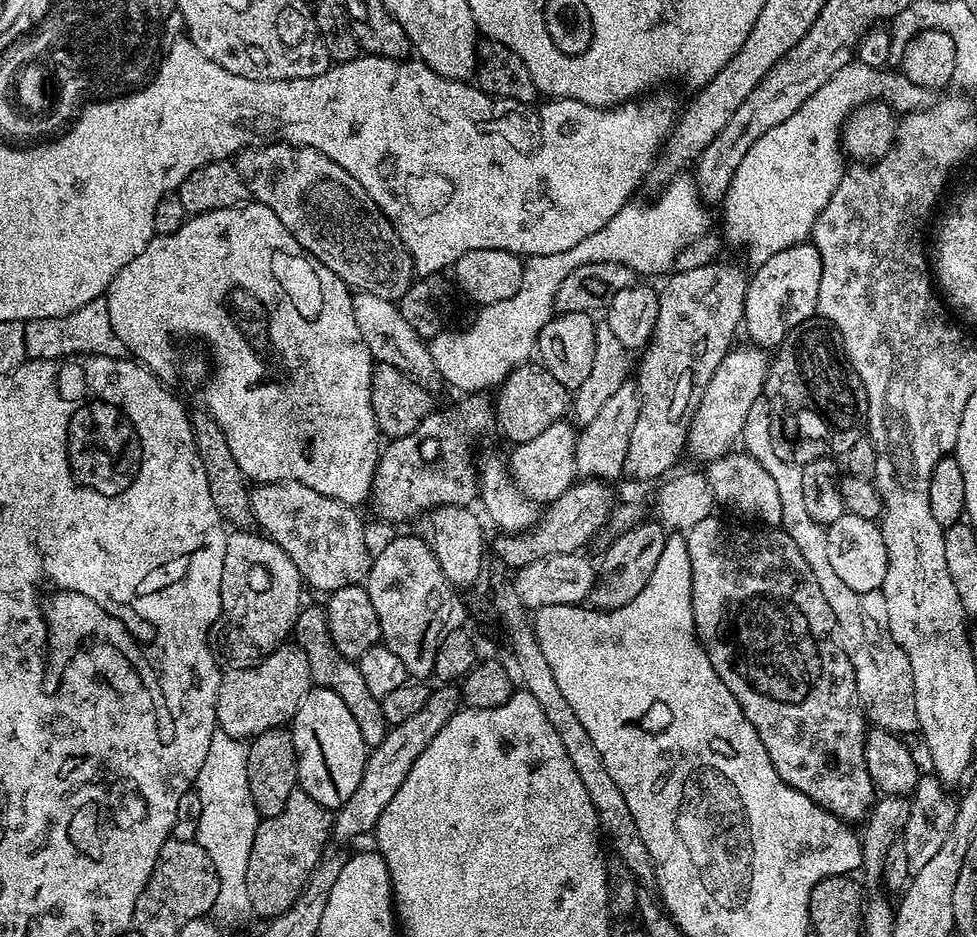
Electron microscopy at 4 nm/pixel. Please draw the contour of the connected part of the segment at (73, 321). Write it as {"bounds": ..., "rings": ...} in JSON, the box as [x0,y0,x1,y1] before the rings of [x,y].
{"bounds":[23,298,125,360],"rings":[[[104,298],[92,300],[86,306],[58,318],[34,318],[23,321],[23,326],[26,353],[35,360],[56,360],[62,356],[77,354],[118,356],[125,351],[123,342],[110,326],[108,301]]]}

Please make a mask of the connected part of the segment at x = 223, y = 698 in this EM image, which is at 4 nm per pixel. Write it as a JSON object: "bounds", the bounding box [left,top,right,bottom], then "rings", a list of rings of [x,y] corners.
{"bounds":[216,642,313,741],"rings":[[[285,642],[248,668],[225,671],[218,686],[216,723],[219,731],[247,741],[271,728],[284,728],[294,718],[302,698],[313,687],[310,662],[295,643]]]}

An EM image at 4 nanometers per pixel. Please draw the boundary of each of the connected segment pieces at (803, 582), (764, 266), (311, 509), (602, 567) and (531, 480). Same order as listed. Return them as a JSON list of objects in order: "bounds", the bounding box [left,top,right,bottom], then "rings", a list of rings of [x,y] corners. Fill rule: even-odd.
[{"bounds":[687,514,878,821],"rings":[[[713,514],[687,529],[696,636],[706,658],[710,658],[710,666],[726,682],[726,690],[734,694],[750,726],[758,730],[758,738],[762,738],[782,782],[840,820],[863,821],[872,811],[878,788],[864,761],[866,717],[856,693],[854,672],[844,651],[828,641],[828,603],[818,590],[818,582],[814,582],[806,558],[794,546],[794,538],[780,526],[759,527],[731,524]]]},{"bounds":[743,242,822,350],"rings":[[[801,242],[790,246],[786,250],[778,250],[774,258],[766,258],[756,269],[753,276],[747,281],[744,289],[744,322],[743,331],[748,331],[748,336],[753,345],[765,350],[772,350],[772,347],[783,345],[784,339],[802,322],[813,319],[818,309],[818,282],[822,276],[821,258],[815,246],[811,242]]]},{"bounds":[250,480,370,594],"rings":[[[275,480],[272,484],[257,483],[250,492],[252,520],[260,523],[263,533],[278,545],[294,562],[300,572],[301,581],[323,594],[337,592],[342,586],[359,584],[368,575],[370,552],[364,541],[364,524],[355,507],[343,504],[340,500],[326,498],[326,494],[318,494],[318,490],[310,490],[310,486],[302,486],[300,480]]]},{"bounds":[591,518,666,610],"rings":[[[645,518],[635,524],[626,534],[614,538],[611,544],[603,549],[604,557],[596,568],[596,580],[592,583],[591,603],[601,610],[617,608],[624,604],[647,580],[648,575],[654,570],[658,562],[658,554],[662,554],[662,546],[666,535],[663,523],[655,519]],[[656,523],[656,524],[655,524]]]},{"bounds":[506,419,577,502],"rings":[[[567,419],[554,422],[554,426],[546,426],[542,434],[530,438],[530,442],[522,442],[511,450],[512,457],[506,460],[506,468],[522,496],[533,502],[551,502],[564,493],[574,482],[574,457],[576,454],[577,429]]]}]

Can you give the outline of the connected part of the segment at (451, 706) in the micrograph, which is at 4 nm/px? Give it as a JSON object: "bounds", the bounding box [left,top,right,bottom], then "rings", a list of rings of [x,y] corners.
{"bounds":[331,686,462,840],"rings":[[[440,686],[440,689],[429,691],[428,701],[414,714],[414,718],[406,718],[406,722],[393,724],[376,748],[371,749],[368,761],[362,774],[362,782],[358,782],[358,790],[350,794],[350,798],[340,808],[335,809],[331,835],[340,840],[352,840],[363,832],[371,833],[376,827],[382,810],[390,802],[406,778],[410,766],[418,758],[418,754],[429,744],[434,734],[446,726],[446,722],[462,707],[462,697],[455,687]]]}

